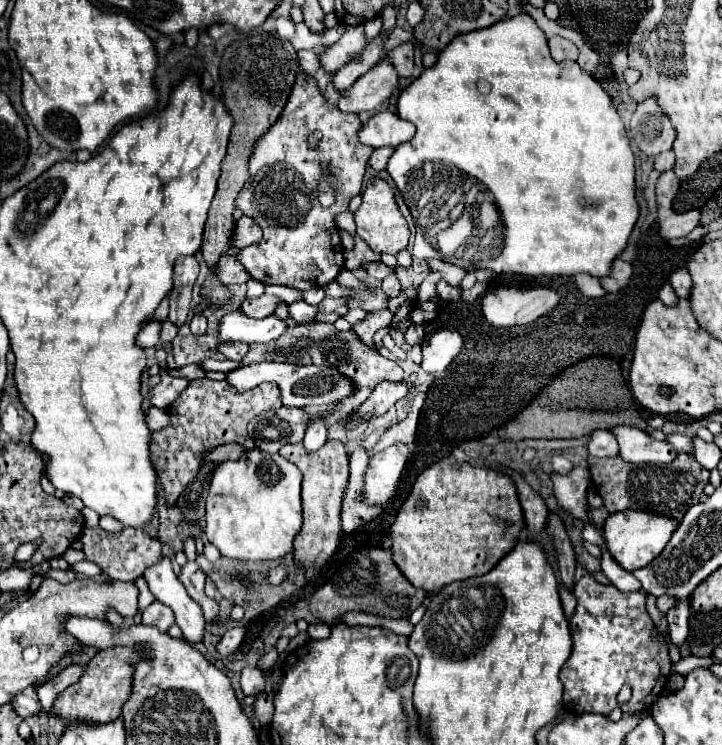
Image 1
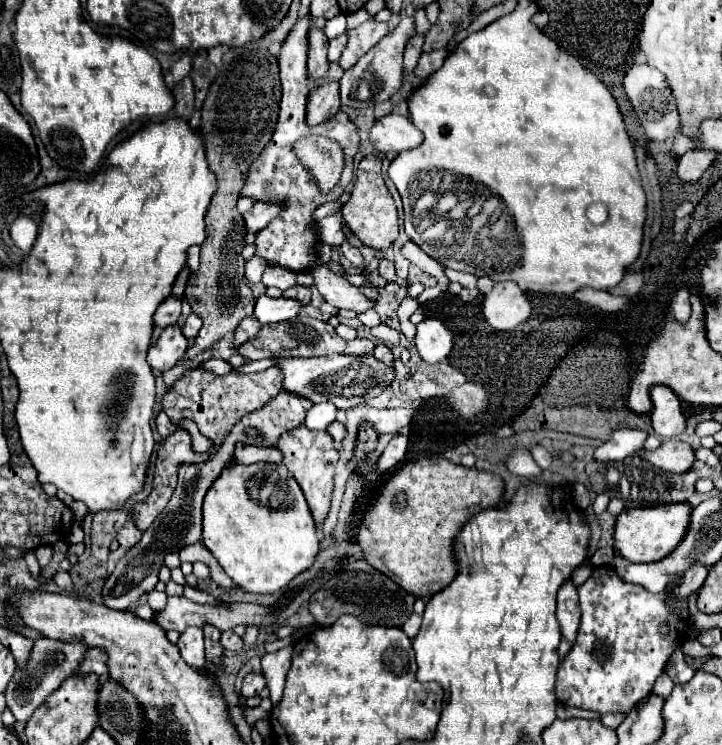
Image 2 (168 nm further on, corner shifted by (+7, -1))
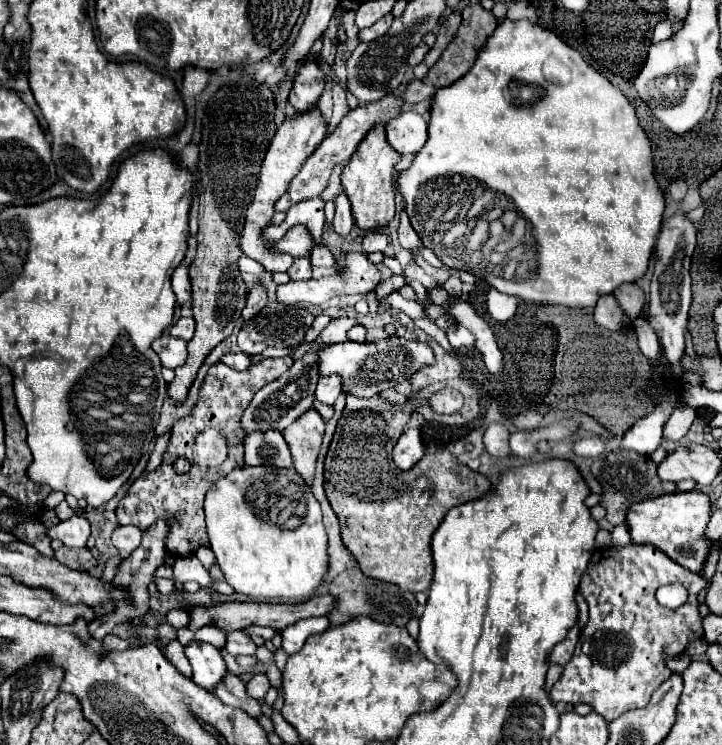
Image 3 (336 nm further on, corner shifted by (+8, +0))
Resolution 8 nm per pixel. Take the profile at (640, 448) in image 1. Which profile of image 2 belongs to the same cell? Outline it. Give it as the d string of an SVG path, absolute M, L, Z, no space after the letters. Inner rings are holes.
M667 439L665 443L661 443L659 449L655 451L641 449L639 453L655 467L677 475L687 473L695 463L695 449L689 443L683 443L679 439Z

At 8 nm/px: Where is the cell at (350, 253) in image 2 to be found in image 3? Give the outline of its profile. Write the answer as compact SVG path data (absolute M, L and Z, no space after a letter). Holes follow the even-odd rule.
M340 194L338 198L334 198L336 202L336 216L334 216L334 232L340 236L348 236L354 228L354 220L352 220L352 212L350 212L350 202L346 198L346 194Z

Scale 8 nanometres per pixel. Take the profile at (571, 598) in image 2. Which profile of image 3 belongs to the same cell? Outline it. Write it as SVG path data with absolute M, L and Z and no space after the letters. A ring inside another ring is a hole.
M576 624L576 626L572 626L572 628L568 630L566 638L564 638L560 644L554 646L554 650L552 650L552 654L550 654L550 662L556 662L556 664L564 666L564 664L572 658L572 652L574 652L574 646L576 646L578 638L580 638L580 626Z

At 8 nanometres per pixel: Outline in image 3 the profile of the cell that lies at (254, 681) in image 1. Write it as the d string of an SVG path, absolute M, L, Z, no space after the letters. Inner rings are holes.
M254 674L254 676L248 680L248 684L246 684L246 692L248 692L252 698L256 698L256 700L264 698L264 694L268 692L268 688L270 688L270 682L268 682L266 674Z

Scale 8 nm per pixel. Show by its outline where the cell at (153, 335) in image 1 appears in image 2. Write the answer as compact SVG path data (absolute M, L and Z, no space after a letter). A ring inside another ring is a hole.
M171 295L171 297L167 297L161 305L159 305L159 309L157 309L157 313L155 313L155 325L157 327L169 327L171 323L177 323L177 319L179 319L179 315L181 315L181 297L177 297L177 295Z

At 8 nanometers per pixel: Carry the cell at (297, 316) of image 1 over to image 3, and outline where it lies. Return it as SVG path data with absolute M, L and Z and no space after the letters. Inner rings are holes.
M294 258L294 264L288 270L290 280L310 280L312 278L312 266L308 258Z

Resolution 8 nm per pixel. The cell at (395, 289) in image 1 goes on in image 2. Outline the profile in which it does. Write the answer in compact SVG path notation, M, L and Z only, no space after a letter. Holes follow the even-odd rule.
M379 259L379 273L387 279L387 281L395 281L399 283L397 275L395 275L395 269L393 269L393 263L387 261L387 259Z

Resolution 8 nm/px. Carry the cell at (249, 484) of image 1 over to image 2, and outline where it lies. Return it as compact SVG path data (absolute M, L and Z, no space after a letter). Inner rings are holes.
M237 463L217 477L203 503L203 543L215 555L225 573L237 583L237 587L259 595L283 589L291 579L307 571L319 553L317 525L311 517L305 495L287 467L277 463Z

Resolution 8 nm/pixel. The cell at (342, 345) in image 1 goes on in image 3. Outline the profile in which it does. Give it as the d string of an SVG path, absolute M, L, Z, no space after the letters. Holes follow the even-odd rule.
M268 302L266 308L256 318L246 322L244 328L238 332L238 346L244 354L260 354L260 350L264 350L268 346L274 346L274 348L298 346L304 340L306 330L312 326L312 322L314 322L314 314L306 308Z

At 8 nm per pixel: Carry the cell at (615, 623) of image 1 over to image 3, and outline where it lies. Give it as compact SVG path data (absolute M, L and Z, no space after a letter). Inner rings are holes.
M628 544L626 548L608 546L596 550L580 580L580 592L588 602L590 620L580 632L582 644L576 646L572 660L564 666L560 680L550 690L552 702L590 704L594 712L598 712L606 722L612 722L614 718L622 716L626 710L646 706L652 692L672 676L672 672L666 668L666 660L684 652L690 638L692 640L702 638L702 616L698 614L698 594L704 588L706 588L706 580L700 574L678 566L664 552L652 546ZM664 584L684 584L688 590L688 600L676 610L668 610L666 606L660 606L654 594Z

